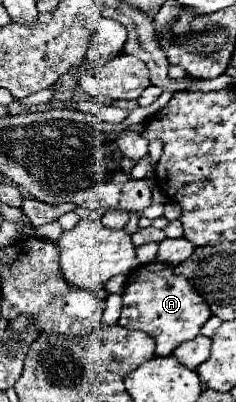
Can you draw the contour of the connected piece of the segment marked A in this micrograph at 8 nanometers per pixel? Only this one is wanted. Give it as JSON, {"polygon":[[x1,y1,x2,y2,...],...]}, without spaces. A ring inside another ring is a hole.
{"polygon":[[152,260,148,264,142,264,140,270,136,270,135,280,128,280,124,288,122,316,118,320,120,326,142,330,148,336,156,340,156,354,158,356,170,356,182,342,194,340,200,334,200,328,208,322,212,316,210,306,202,296,194,290,194,286,184,278,174,274,174,266,166,262],[142,290,146,290,144,302,138,303]]}

